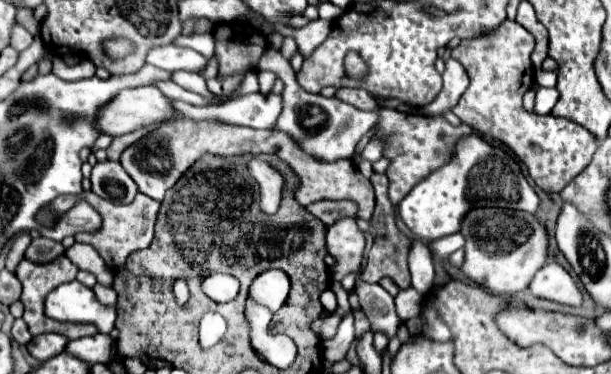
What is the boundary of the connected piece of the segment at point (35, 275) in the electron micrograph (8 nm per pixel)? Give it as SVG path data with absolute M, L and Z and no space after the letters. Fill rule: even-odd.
M60 255L60 257L56 257L54 261L44 263L44 265L38 265L38 263L32 263L32 261L26 261L26 259L20 261L20 265L18 265L18 269L16 269L16 277L18 277L20 283L22 283L22 297L20 297L20 301L22 301L22 305L24 305L24 315L22 315L22 319L26 321L26 325L28 325L28 329L30 329L32 335L40 335L40 333L60 333L60 335L62 335L62 333L70 333L70 335L68 335L70 339L78 339L78 337L86 337L86 335L98 333L98 327L92 325L92 323L60 323L60 321L48 319L48 317L44 315L44 299L46 299L46 295L48 295L54 287L58 287L58 285L62 285L62 283L66 283L66 281L74 281L74 279L76 279L76 273L78 273L78 267L76 267L66 255Z

